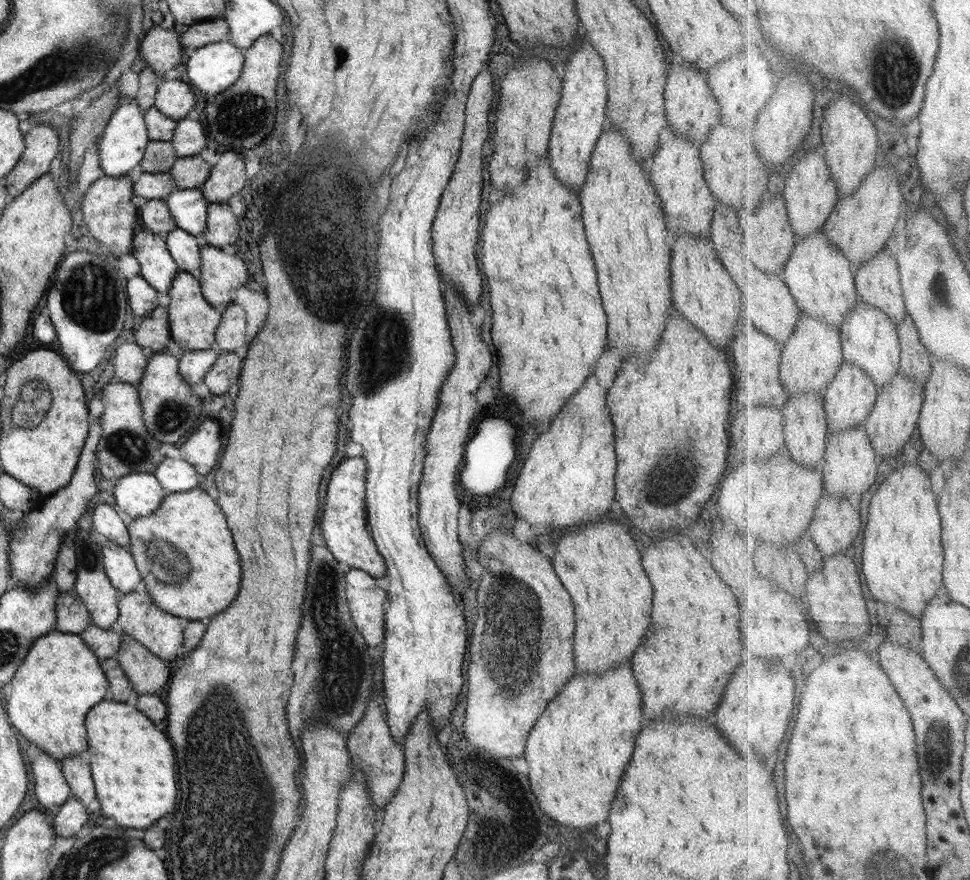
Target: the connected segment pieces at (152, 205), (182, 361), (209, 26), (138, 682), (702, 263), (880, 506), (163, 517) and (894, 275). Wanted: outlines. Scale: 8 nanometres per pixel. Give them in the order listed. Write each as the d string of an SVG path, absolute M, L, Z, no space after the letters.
M149 199L146 205L138 208L142 228L166 238L166 235L177 227L168 205L163 199Z
M210 348L201 351L181 350L178 354L178 372L188 384L198 384L218 359L220 350Z
M226 20L193 22L188 30L180 34L180 42L184 49L206 46L208 43L228 41L230 30Z
M122 633L122 644L115 659L139 695L159 694L164 684L168 684L170 678L168 662L152 654L126 633Z
M695 232L675 237L674 248L671 249L670 283L671 303L688 319L692 326L708 338L712 345L725 351L730 338L735 334L735 326L739 320L740 292L729 272L716 258L715 247L710 235L698 237Z
M907 463L888 476L871 501L863 550L863 573L876 598L900 609L906 609L920 619L928 612L928 605L943 592L947 561L947 550L943 542L943 514L936 500L930 475L920 464Z
M198 487L186 492L170 493L164 497L154 513L132 520L127 527L131 543L128 549L143 578L134 591L147 592L156 606L164 612L178 618L187 618L189 621L183 630L183 646L188 651L194 650L206 630L201 620L211 619L224 612L232 604L240 588L240 558L220 505Z
M888 245L878 257L857 270L857 287L862 301L886 311L898 326L907 320L909 312L899 258L892 256Z

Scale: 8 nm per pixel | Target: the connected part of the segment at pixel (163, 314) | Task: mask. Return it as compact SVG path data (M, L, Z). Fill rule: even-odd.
M158 306L147 317L137 320L133 332L135 343L160 353L173 346L169 329L168 308Z

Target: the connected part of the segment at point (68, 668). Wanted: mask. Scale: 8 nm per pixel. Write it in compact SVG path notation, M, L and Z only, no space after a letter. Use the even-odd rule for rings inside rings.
M56 630L37 638L9 682L12 694L6 712L14 728L56 761L84 752L86 715L108 694L108 679L100 663L78 634Z

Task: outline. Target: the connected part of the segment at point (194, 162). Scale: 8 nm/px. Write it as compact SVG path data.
M178 157L169 173L178 189L198 189L206 182L211 167L200 157Z

